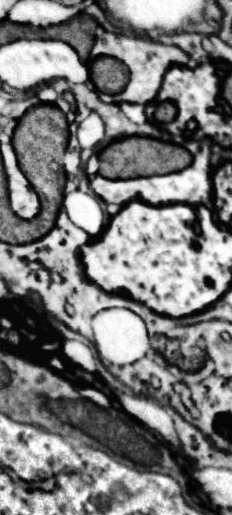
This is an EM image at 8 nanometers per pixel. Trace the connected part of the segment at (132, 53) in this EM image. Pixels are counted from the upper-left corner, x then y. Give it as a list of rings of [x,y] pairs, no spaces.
[[[101,32],[97,36],[93,52],[91,52],[91,58],[97,58],[97,56],[113,56],[113,58],[121,60],[123,64],[127,64],[127,68],[131,72],[129,86],[125,86],[123,92],[113,94],[113,96],[101,96],[103,102],[117,102],[117,104],[119,102],[149,104],[157,96],[157,92],[161,88],[163,74],[175,64],[185,66],[189,62],[189,56],[177,46],[167,46],[167,44],[159,44],[159,42],[153,42],[148,38],[137,38],[137,36],[128,36],[115,32]]]

